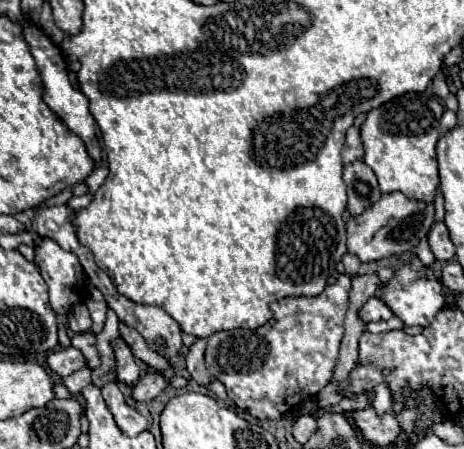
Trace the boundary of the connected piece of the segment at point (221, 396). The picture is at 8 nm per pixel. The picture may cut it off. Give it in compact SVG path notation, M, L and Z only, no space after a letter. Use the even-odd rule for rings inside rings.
M216 379L216 380L212 381L208 385L208 389L216 395L216 397L219 401L224 402L226 405L236 409L239 412L245 413L244 410L242 410L238 406L236 406L234 404L234 402L228 397L225 387L219 380Z

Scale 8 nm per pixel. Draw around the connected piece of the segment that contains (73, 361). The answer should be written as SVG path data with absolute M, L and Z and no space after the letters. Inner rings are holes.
M67 347L67 349L59 349L55 353L47 355L47 367L59 375L59 377L67 377L77 369L83 369L87 363L83 359L83 353L75 347Z

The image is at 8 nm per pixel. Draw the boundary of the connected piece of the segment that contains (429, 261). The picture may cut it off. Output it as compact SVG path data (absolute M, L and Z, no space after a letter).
M427 237L423 238L420 241L420 243L418 245L417 256L423 265L432 266L435 263L436 258L433 255L433 253L431 252L428 243L426 243L426 242L428 242Z

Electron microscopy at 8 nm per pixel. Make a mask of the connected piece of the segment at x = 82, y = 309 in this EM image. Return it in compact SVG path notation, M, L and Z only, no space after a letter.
M75 303L69 309L69 329L73 333L85 333L91 329L91 317L85 303Z

